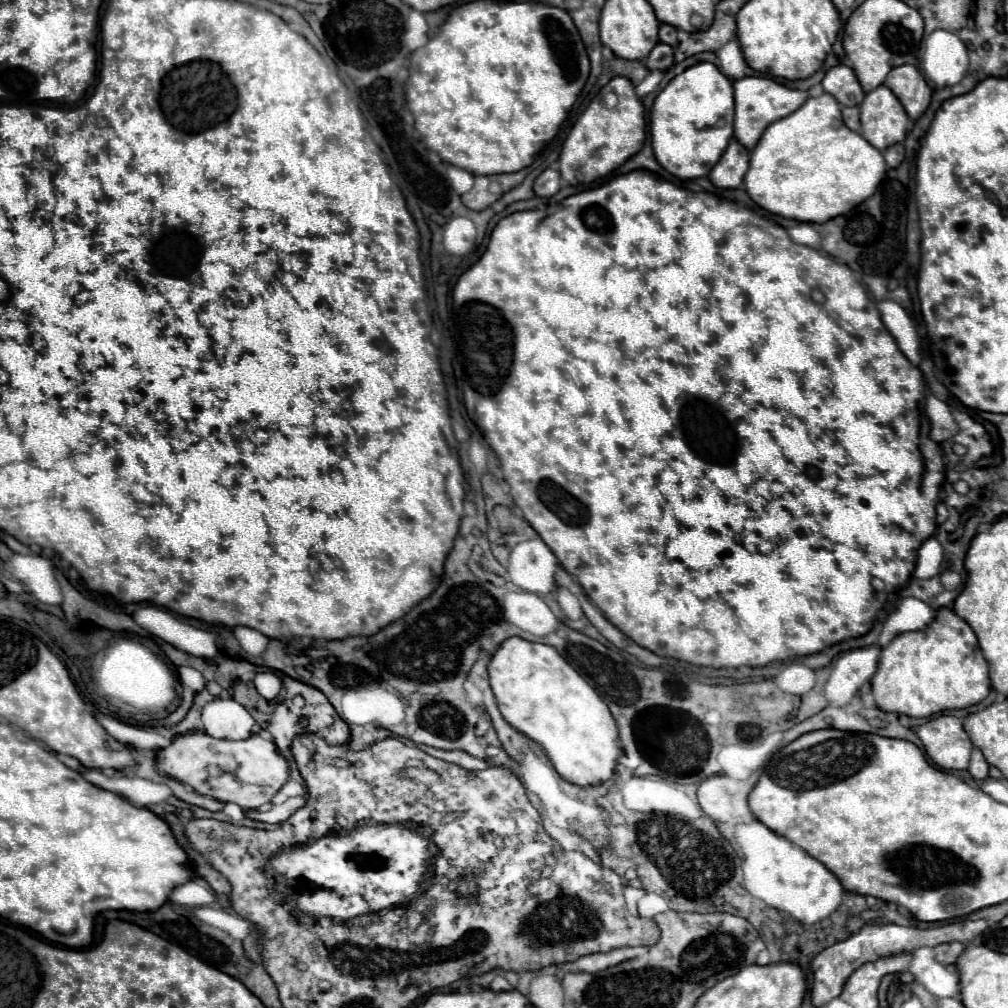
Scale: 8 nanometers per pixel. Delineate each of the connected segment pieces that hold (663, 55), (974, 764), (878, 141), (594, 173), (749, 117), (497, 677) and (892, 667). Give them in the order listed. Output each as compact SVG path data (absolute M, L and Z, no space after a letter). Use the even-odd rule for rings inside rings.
M657 43L657 47L649 53L649 57L643 61L643 65L649 71L667 71L671 65L675 63L673 57L673 47L665 45L665 43Z
M973 749L973 755L971 755L971 765L969 765L969 773L973 779L981 781L987 777L987 771L989 771L989 765L983 757L983 753L979 749Z
M881 85L875 91L867 93L861 109L861 135L879 151L903 143L909 129L909 117L899 103L899 99Z
M615 77L601 89L601 93L589 103L589 107L573 125L559 155L559 173L573 187L589 185L621 167L629 157L633 157L643 147L643 141L645 141L643 105L635 97L635 87L631 85L631 81L625 77ZM605 93L617 95L615 107L609 109L601 103L601 95Z
M743 77L735 81L733 87L735 87L735 139L743 147L749 147L749 151L757 145L767 125L771 125L781 117L787 117L807 99L805 91L789 89L769 77Z
M519 637L507 639L489 663L489 681L497 699L497 707L503 719L519 733L541 745L561 779L579 787L591 787L605 783L613 777L621 757L619 729L605 705L605 701L593 691L593 687L549 645L531 643Z
M939 609L937 619L923 631L897 635L881 651L879 667L871 679L875 705L881 711L907 717L967 709L983 701L989 691L989 665L981 655L977 637L951 609Z

